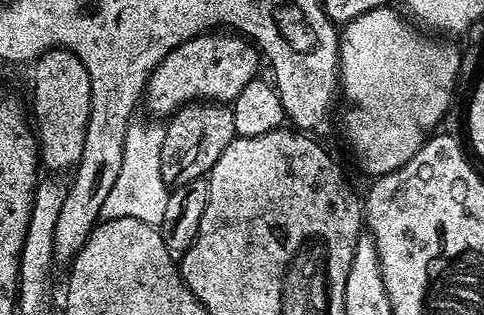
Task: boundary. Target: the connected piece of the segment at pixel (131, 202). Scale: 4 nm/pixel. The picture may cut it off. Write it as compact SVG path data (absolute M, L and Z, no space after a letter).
M133 119L125 136L123 163L120 173L104 198L99 221L114 219L143 220L150 225L161 225L169 187L162 178L160 154L164 140L164 126L148 120Z

